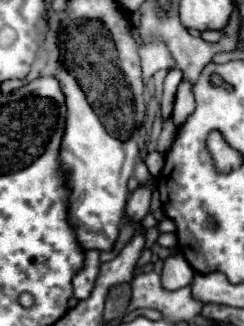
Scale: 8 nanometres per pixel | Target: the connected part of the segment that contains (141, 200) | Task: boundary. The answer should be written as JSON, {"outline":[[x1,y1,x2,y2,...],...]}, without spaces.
{"outline":[[150,185,150,187,138,187,132,195,130,195,130,199,128,199,128,203,126,203,126,217,132,221,132,223,140,223,146,215,148,215,148,211,150,211,150,195,152,195,152,189,154,189,156,185]]}

